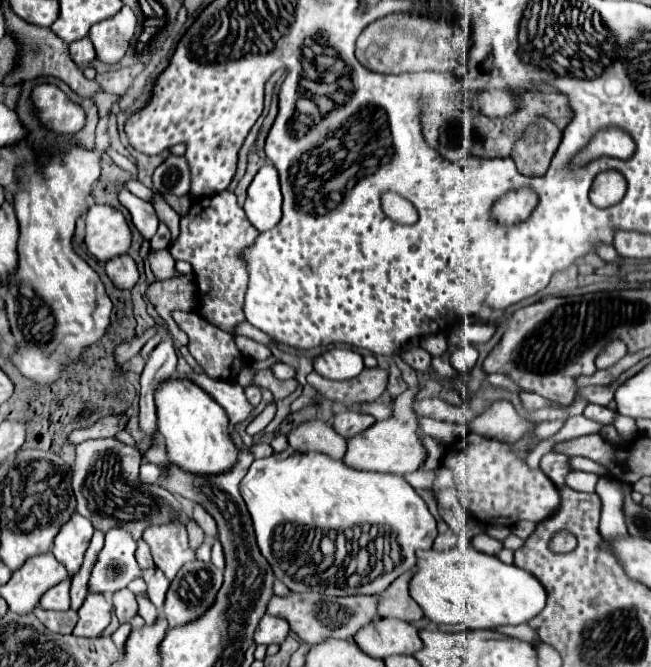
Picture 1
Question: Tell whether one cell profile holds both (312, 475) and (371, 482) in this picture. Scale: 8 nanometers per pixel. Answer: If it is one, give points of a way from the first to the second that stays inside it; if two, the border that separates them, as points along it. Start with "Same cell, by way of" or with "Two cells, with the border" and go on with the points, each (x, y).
Same cell, by way of (319, 477)

